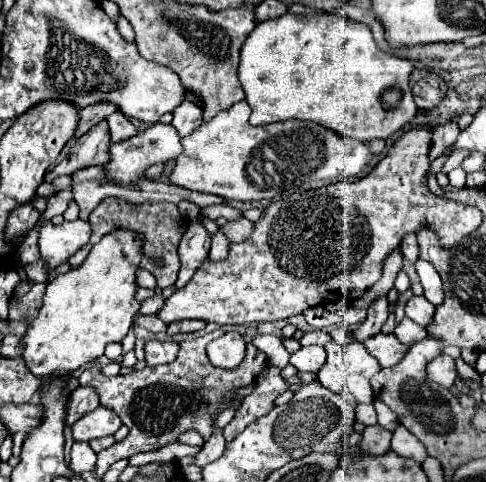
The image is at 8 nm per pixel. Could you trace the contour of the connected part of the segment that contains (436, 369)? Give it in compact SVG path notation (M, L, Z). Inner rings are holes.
M436 356L428 366L426 366L426 374L440 386L444 388L452 388L458 372L456 372L456 364L454 358L450 356Z

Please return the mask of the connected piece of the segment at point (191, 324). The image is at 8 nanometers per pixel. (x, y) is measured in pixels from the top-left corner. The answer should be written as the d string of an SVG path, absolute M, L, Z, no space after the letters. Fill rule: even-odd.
M180 320L180 322L168 324L166 332L170 336L174 336L178 332L198 332L198 330L204 330L204 326L206 326L206 322L202 322L202 320Z

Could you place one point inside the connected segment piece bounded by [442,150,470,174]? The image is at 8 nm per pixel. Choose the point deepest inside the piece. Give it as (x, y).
(455, 160)

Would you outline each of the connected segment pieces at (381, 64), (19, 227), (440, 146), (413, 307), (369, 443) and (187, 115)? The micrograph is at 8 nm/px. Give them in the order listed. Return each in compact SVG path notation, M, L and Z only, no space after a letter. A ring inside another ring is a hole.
M290 12L280 18L256 24L256 28L240 50L238 68L238 80L242 84L246 102L252 108L252 126L274 124L284 120L306 120L316 122L338 136L362 142L370 142L374 138L386 140L416 116L418 108L412 100L408 84L410 74L412 62L382 54L368 26L356 24L354 20L336 14L296 16Z
M22 206L18 210L14 210L10 214L10 220L8 220L8 230L6 230L6 236L8 238L16 238L28 230L32 230L36 226L40 218L40 212L32 206Z
M454 122L436 126L434 136L432 136L432 146L430 146L430 160L436 160L438 156L442 156L444 150L454 144L454 140L458 138L458 132L460 132L460 128Z
M414 296L406 304L406 316L420 326L428 326L434 316L434 306L424 296Z
M368 426L364 430L364 440L360 444L362 452L370 452L370 454L384 454L390 450L390 438L392 432L382 428L382 426Z
M186 100L178 108L172 110L172 116L174 116L172 124L180 136L190 134L194 128L198 128L202 124L202 110Z

